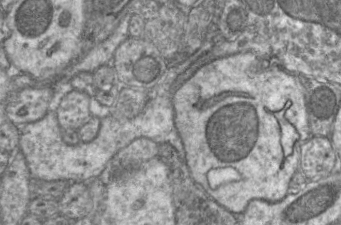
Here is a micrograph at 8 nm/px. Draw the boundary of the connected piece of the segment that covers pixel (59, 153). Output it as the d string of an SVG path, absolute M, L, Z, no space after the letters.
M204 40L201 47L186 60L175 66L169 66L158 83L149 89L147 103L138 115L127 119L117 119L112 115L101 118L98 134L90 142L80 142L77 145L65 143L56 112L50 110L42 119L20 127L18 149L25 156L31 178L43 181L63 180L70 183L86 183L90 179L100 177L115 154L139 137L149 138L157 144L169 143L185 162L184 146L175 126L173 83L200 56L210 51L213 45L213 42Z

